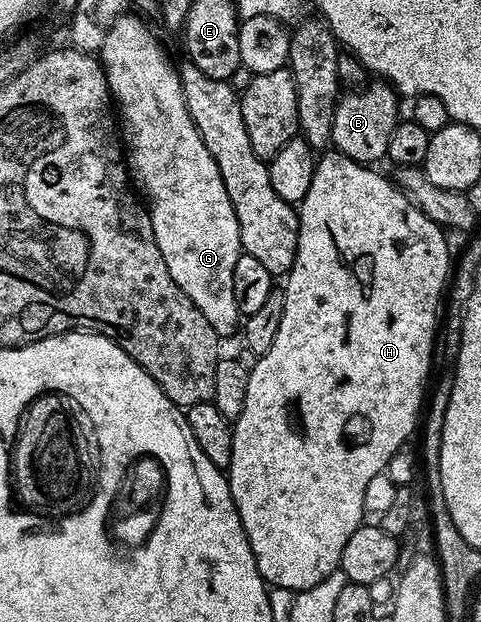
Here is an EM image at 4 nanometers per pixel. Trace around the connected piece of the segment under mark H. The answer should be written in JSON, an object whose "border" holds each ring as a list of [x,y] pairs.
{"border":[[[329,149],[324,152],[322,159],[318,158],[313,165],[313,176],[311,177],[311,189],[307,189],[307,197],[303,197],[303,201],[299,205],[299,218],[297,221],[297,252],[295,253],[295,261],[293,268],[289,270],[287,278],[284,280],[283,290],[285,293],[285,304],[283,305],[283,321],[279,321],[279,334],[275,337],[271,349],[267,349],[267,353],[259,356],[257,364],[252,367],[247,381],[247,401],[243,401],[243,413],[239,413],[239,417],[233,423],[233,448],[231,449],[231,461],[227,468],[227,478],[229,480],[229,488],[231,489],[231,497],[235,501],[235,509],[239,513],[239,517],[243,521],[243,529],[249,538],[249,544],[253,550],[253,556],[257,561],[257,568],[266,584],[270,588],[282,587],[292,593],[306,591],[311,589],[311,585],[319,585],[319,581],[323,575],[329,574],[331,569],[340,568],[341,558],[343,557],[343,548],[347,546],[347,541],[351,541],[351,533],[355,533],[363,525],[361,519],[365,515],[365,494],[369,491],[369,486],[373,483],[373,478],[384,472],[385,466],[391,461],[391,457],[396,451],[406,446],[410,442],[409,438],[413,435],[413,430],[418,430],[419,420],[422,418],[421,402],[427,399],[427,391],[425,395],[425,382],[429,379],[429,366],[433,363],[433,338],[437,335],[437,321],[439,325],[439,315],[437,319],[437,310],[442,310],[443,296],[447,291],[447,284],[451,279],[451,259],[449,263],[449,243],[445,240],[446,232],[435,221],[431,221],[431,217],[427,217],[417,208],[416,203],[401,190],[400,186],[392,178],[389,179],[385,175],[380,175],[377,169],[364,163],[357,163],[351,157],[347,157],[336,149]]]}

